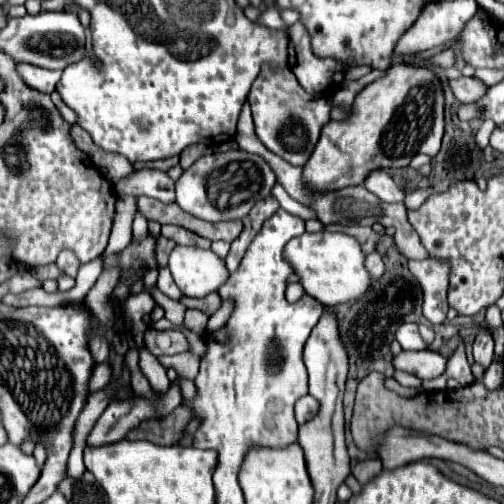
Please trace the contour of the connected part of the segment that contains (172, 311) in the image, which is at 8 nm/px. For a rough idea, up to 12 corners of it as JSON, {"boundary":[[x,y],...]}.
{"boundary":[[157,287],[149,289],[155,303],[177,329],[183,327],[185,307],[167,299]]}

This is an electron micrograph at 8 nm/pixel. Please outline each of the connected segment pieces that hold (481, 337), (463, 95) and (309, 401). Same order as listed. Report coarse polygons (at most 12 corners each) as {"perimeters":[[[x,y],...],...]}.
{"perimeters":[[[479,333],[473,343],[473,359],[485,369],[493,361],[491,333]],[[473,77],[451,81],[461,103],[477,101],[487,87]],[[303,395],[295,403],[295,419],[299,423],[319,413],[317,399]]]}

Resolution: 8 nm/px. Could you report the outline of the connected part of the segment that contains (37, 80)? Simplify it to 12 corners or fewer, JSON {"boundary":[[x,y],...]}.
{"boundary":[[19,63],[17,71],[29,87],[53,93],[61,69]]}

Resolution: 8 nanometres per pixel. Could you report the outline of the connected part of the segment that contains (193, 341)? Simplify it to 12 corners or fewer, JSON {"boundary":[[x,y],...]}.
{"boundary":[[181,329],[191,345],[191,351],[200,357],[206,353],[205,342],[196,333]]}

